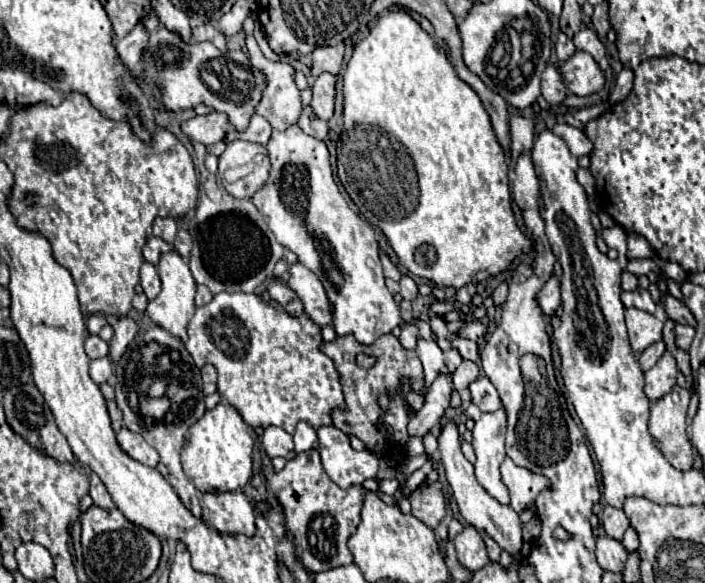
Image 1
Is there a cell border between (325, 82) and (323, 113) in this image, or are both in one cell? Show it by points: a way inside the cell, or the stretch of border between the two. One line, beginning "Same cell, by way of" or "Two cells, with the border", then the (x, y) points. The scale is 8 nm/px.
Same cell, by way of (328, 98)

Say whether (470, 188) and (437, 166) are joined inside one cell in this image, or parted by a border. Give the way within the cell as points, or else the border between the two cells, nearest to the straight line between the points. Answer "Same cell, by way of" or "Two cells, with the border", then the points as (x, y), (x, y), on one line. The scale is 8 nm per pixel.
Same cell, by way of (438, 198)

